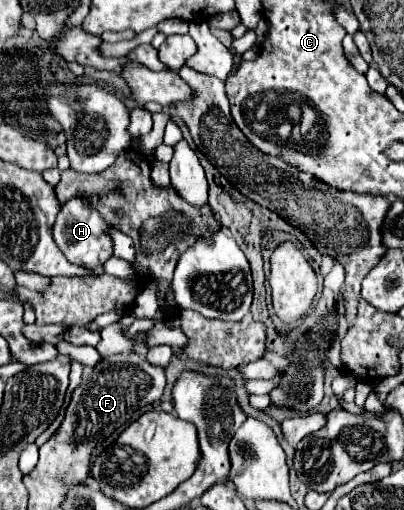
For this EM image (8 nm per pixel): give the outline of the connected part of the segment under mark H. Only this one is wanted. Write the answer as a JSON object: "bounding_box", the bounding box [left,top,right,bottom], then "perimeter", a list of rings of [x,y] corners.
{"bounding_box":[52,199,112,271],"perimeter":[[[70,199],[68,203],[62,205],[62,209],[56,217],[56,225],[54,225],[52,233],[54,233],[56,245],[60,247],[60,251],[64,253],[64,257],[70,263],[76,263],[76,265],[92,269],[92,271],[102,271],[102,263],[108,257],[112,257],[112,241],[104,235],[106,227],[108,225],[102,221],[98,211],[90,207],[88,201]]]}

